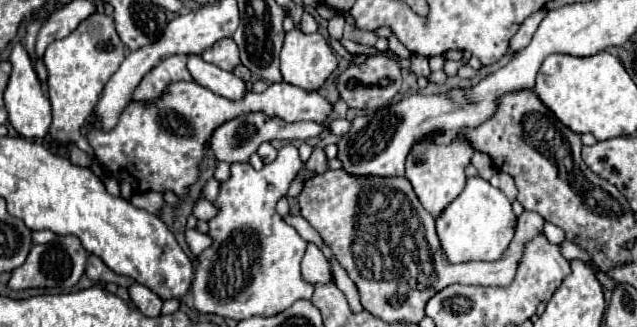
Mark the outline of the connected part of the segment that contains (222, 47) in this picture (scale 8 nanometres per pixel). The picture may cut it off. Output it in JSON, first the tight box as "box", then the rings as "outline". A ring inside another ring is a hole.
{"box":[201,38,241,70],"outline":[[[225,38],[225,40],[219,40],[215,42],[209,50],[205,50],[201,54],[207,62],[223,68],[223,70],[233,70],[241,60],[239,60],[239,50],[237,50],[237,44],[231,40],[231,38]]]}

